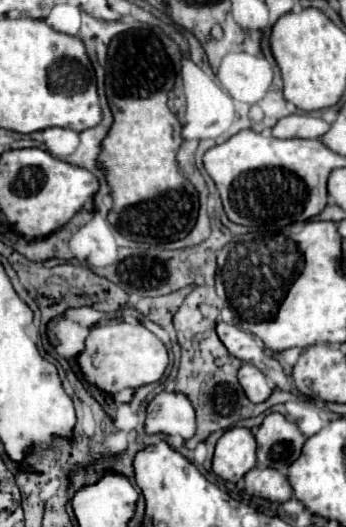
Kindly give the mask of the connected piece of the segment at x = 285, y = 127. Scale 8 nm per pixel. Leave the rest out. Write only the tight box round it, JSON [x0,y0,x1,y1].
[271,115,329,139]

